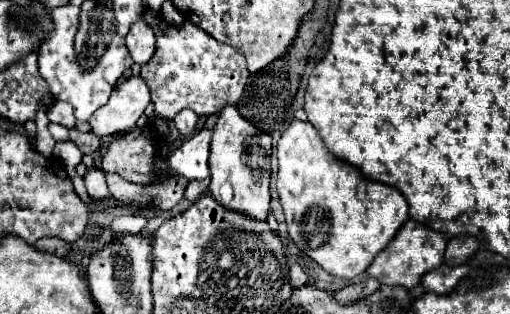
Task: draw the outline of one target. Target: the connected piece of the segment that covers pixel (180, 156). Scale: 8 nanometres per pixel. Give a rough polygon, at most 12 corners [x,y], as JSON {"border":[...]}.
{"border":[[210,131],[186,139],[168,159],[166,171],[206,179]]}

